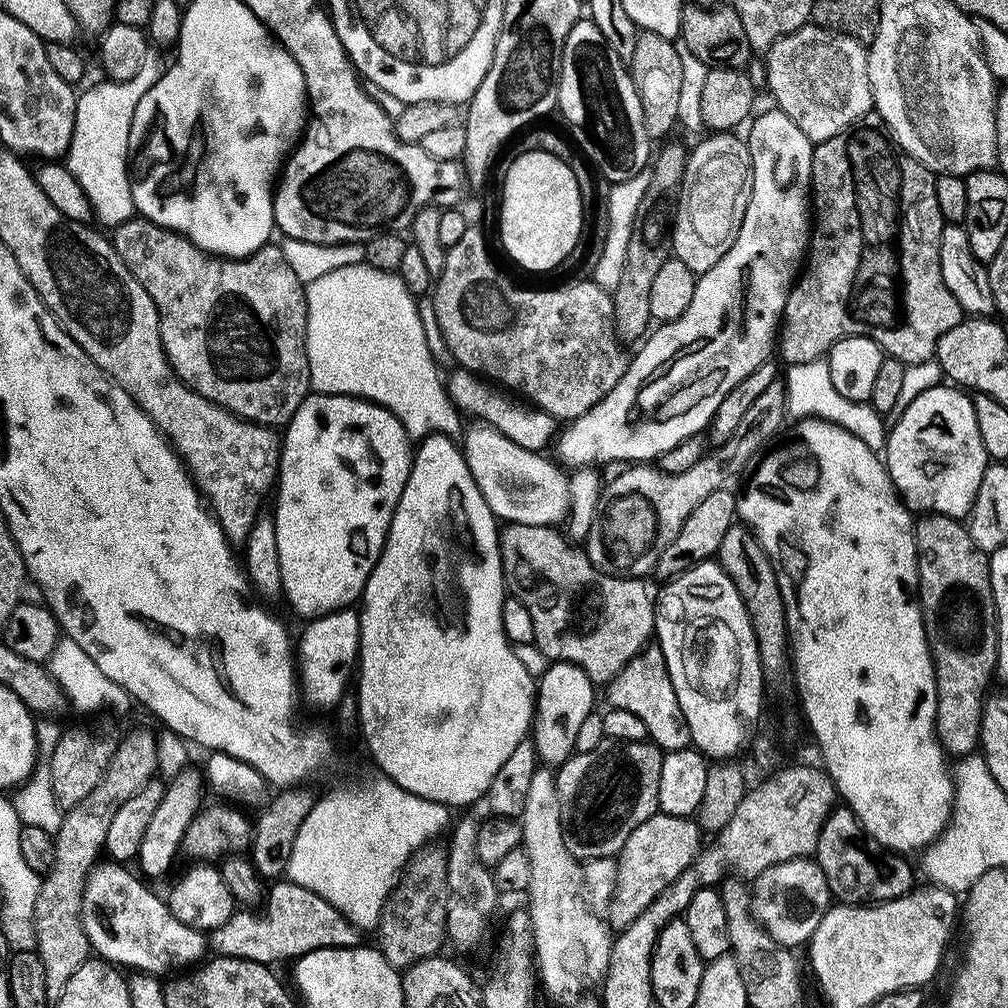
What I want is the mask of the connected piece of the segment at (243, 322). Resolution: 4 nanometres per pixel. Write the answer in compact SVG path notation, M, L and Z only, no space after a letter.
M135 218L125 222L124 225L115 229L114 234L116 234L116 240L114 236L116 253L122 258L126 270L130 270L130 274L134 274L134 278L138 278L138 282L142 282L142 290L146 290L146 294L150 294L150 298L158 310L162 346L180 381L187 388L194 389L202 398L214 402L220 408L225 408L227 412L233 412L238 418L248 420L252 424L260 424L263 428L287 429L294 414L298 414L302 402L306 402L309 396L313 395L314 389L310 374L310 358L308 357L308 294L306 285L294 274L294 269L287 262L286 254L283 253L282 248L280 246L260 248L254 255L247 256L244 260L211 256L209 252L204 252L197 244L190 242L180 233L166 230L143 218Z

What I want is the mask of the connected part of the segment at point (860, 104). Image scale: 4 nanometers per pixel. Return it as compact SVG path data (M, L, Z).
M815 26L803 28L782 38L766 53L768 88L780 107L777 109L783 115L789 116L794 126L798 126L798 130L802 130L802 134L806 134L806 138L810 138L813 145L824 144L830 138L838 138L838 134L853 128L859 120L873 115L868 54L869 49L854 38L846 38L842 34L834 34Z

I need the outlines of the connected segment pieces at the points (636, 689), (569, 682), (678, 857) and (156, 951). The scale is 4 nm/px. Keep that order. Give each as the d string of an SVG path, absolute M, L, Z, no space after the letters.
M649 646L634 657L626 670L622 670L622 674L618 674L618 678L607 685L606 692L612 708L626 710L626 714L642 718L648 731L648 740L657 744L665 754L686 752L693 747L686 714L682 714L682 706L678 706L678 694L674 694L674 682L659 646Z
M553 663L546 675L539 677L536 689L536 715L534 717L534 739L544 766L559 766L577 755L576 743L586 718L597 711L597 685L576 664Z
M663 814L650 818L650 822L646 822L646 826L638 826L638 830L634 830L634 834L630 834L630 842L626 842L623 852L618 857L620 866L618 890L606 917L607 923L617 933L634 926L634 922L638 922L638 918L642 918L642 914L646 914L646 910L650 910L650 906L654 906L654 902L658 902L660 895L672 884L678 882L678 878L682 878L682 874L686 874L686 870L695 864L696 857L702 851L700 839L702 839L702 833L700 825L695 819Z
M115 862L107 863L96 865L86 886L84 925L93 953L125 969L136 968L132 970L140 974L161 974L171 968L188 970L199 965L209 955L209 937L178 922L171 907L165 901L163 904L143 884L143 879L136 880L135 874L128 872L132 870Z

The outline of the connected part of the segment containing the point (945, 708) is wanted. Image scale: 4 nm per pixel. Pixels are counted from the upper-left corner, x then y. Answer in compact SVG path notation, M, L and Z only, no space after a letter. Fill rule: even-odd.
M935 514L925 515L916 520L916 549L918 550L918 570L920 571L920 586L918 589L918 603L922 610L924 619L924 629L928 645L932 651L932 661L936 671L936 685L938 686L938 714L936 715L936 735L945 753L952 758L967 758L980 748L980 730L982 728L982 718L984 717L984 706L986 703L986 691L988 683L992 676L997 675L998 665L1000 663L1000 630L996 623L996 599L992 589L992 579L990 570L992 562L989 553L974 542L971 531L961 521L950 518L949 516L937 516Z

